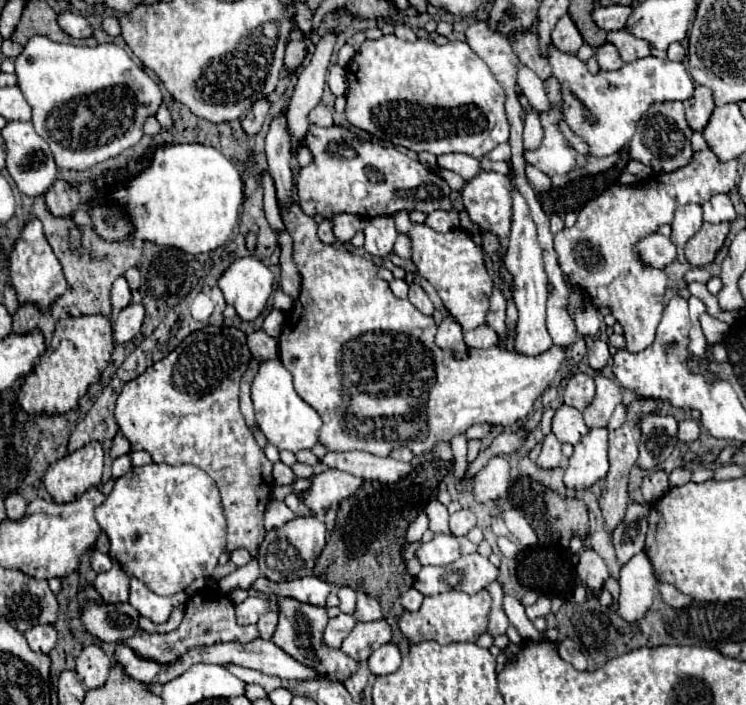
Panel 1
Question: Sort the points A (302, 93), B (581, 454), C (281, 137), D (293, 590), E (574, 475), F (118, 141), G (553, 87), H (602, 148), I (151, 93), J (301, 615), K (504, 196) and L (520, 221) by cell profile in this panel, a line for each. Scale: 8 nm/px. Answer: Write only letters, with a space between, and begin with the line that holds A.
A
B E
C
D
F I
G
H
J
K
L

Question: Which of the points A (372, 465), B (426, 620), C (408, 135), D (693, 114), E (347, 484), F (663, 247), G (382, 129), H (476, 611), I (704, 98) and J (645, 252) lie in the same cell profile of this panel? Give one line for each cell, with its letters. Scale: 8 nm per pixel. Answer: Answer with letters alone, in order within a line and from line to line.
A
B H
C G
D I
E
F J

